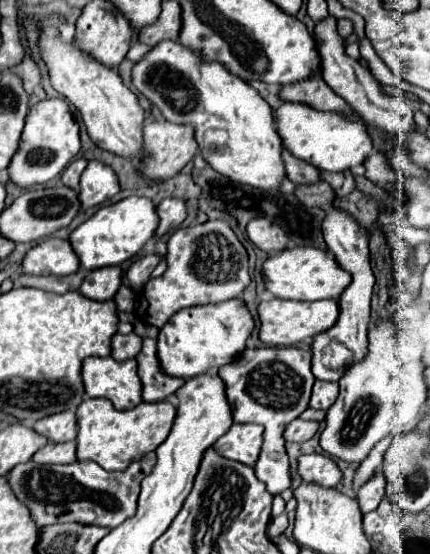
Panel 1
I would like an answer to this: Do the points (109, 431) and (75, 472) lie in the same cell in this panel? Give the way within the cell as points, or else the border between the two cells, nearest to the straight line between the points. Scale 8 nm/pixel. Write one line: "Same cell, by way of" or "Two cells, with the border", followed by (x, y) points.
Two cells, with the border (77, 460), (95, 461), (95, 464), (111, 472), (125, 471), (134, 461), (137, 461)

